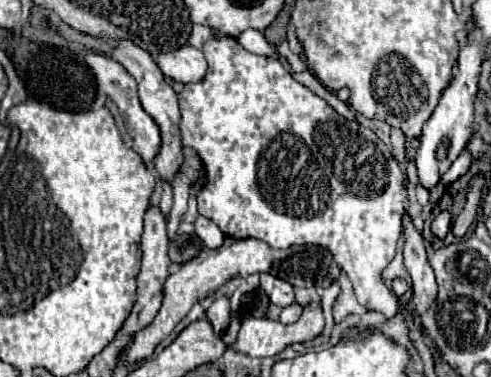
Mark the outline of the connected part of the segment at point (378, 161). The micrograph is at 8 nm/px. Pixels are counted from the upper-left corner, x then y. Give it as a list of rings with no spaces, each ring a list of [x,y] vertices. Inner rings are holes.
[[[213,37],[211,41],[207,41],[203,45],[203,55],[205,55],[207,65],[209,65],[207,73],[205,73],[205,81],[189,83],[179,93],[179,107],[183,107],[183,111],[181,111],[183,113],[183,123],[181,123],[183,145],[193,147],[199,153],[203,165],[205,165],[205,173],[207,173],[207,181],[205,181],[201,193],[197,195],[199,213],[203,217],[211,219],[223,231],[223,235],[233,237],[233,239],[253,237],[253,239],[261,239],[261,241],[269,243],[275,249],[287,249],[291,245],[319,245],[319,247],[329,249],[333,259],[341,267],[341,271],[353,283],[353,289],[355,289],[359,303],[367,309],[381,311],[385,317],[393,317],[397,313],[397,297],[387,289],[381,273],[391,263],[391,259],[395,257],[397,239],[403,233],[403,219],[407,215],[407,209],[405,209],[407,189],[405,189],[405,175],[399,169],[399,163],[393,159],[389,147],[375,135],[375,131],[371,131],[371,129],[367,129],[355,121],[343,119],[321,97],[317,97],[305,85],[297,83],[291,77],[291,73],[283,67],[281,61],[249,53],[233,37]]]

